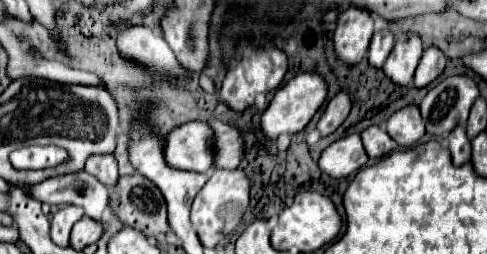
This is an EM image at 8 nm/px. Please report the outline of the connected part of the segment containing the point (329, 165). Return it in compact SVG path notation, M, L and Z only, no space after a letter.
M356 133L334 141L330 147L322 151L318 161L320 169L336 179L348 177L350 173L362 169L366 163L368 163L368 155L362 147L360 135Z

